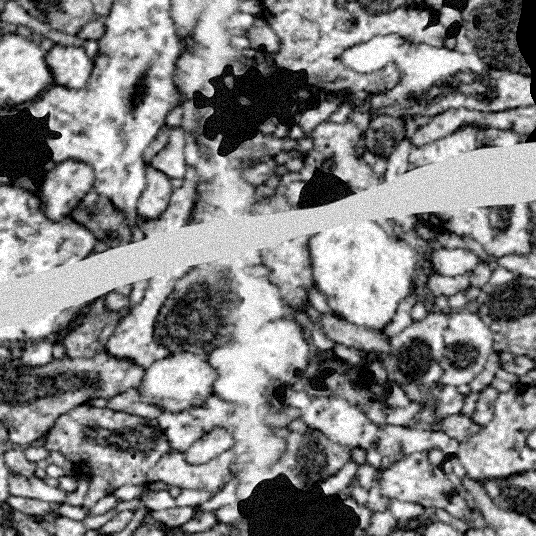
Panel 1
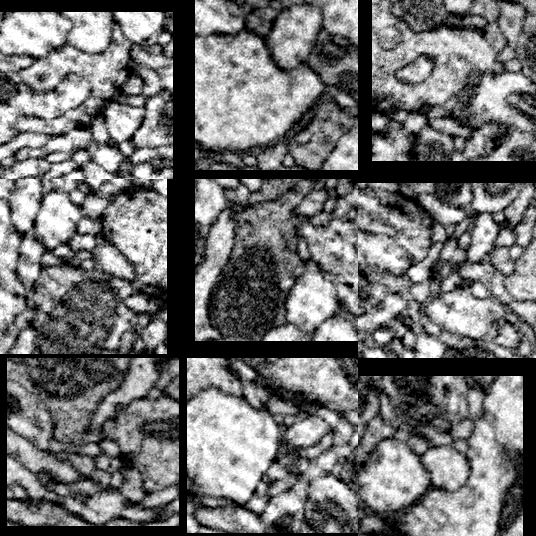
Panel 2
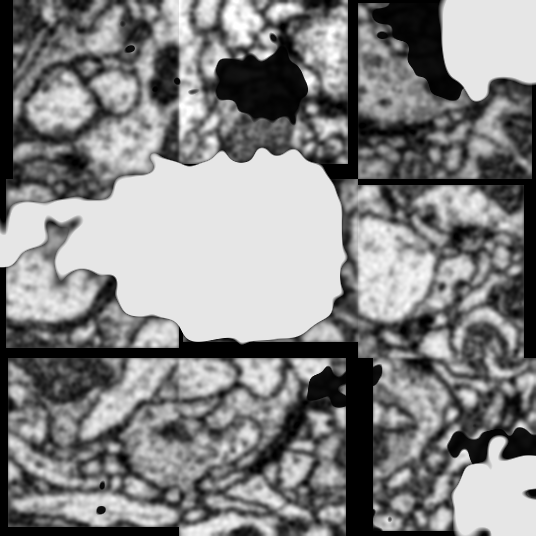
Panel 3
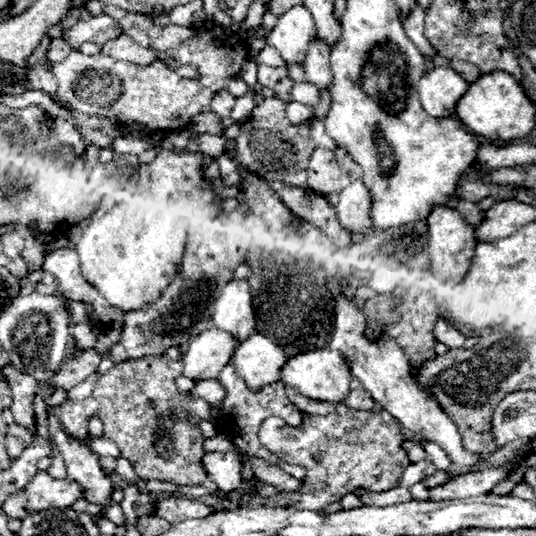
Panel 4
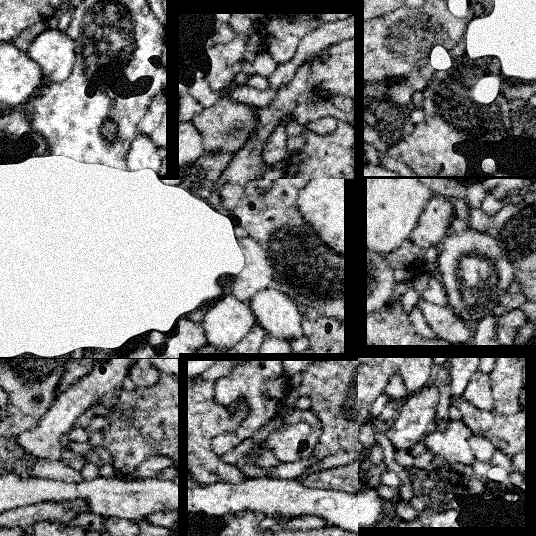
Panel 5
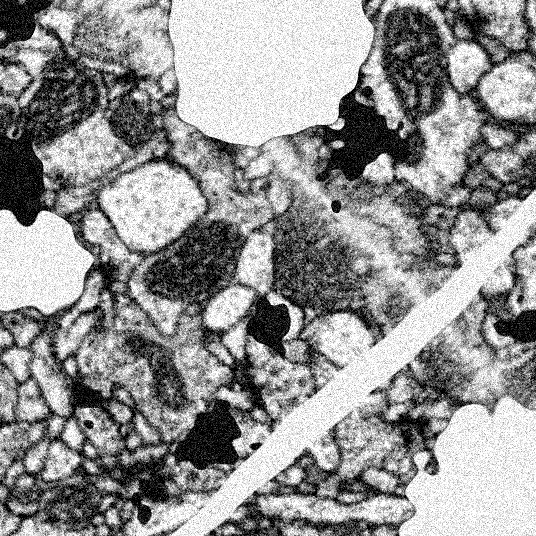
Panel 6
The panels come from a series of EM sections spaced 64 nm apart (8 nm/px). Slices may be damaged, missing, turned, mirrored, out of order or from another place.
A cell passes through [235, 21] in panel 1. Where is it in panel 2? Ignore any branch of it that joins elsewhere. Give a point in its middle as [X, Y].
[79, 242]

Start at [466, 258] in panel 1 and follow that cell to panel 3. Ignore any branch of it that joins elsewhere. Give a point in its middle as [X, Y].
[454, 271]

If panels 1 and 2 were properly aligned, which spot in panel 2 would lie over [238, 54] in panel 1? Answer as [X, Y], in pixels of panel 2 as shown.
[83, 274]

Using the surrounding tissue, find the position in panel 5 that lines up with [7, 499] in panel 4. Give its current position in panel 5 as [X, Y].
[491, 446]

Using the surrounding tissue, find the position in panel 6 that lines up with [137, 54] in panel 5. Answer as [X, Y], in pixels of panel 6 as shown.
[383, 67]

